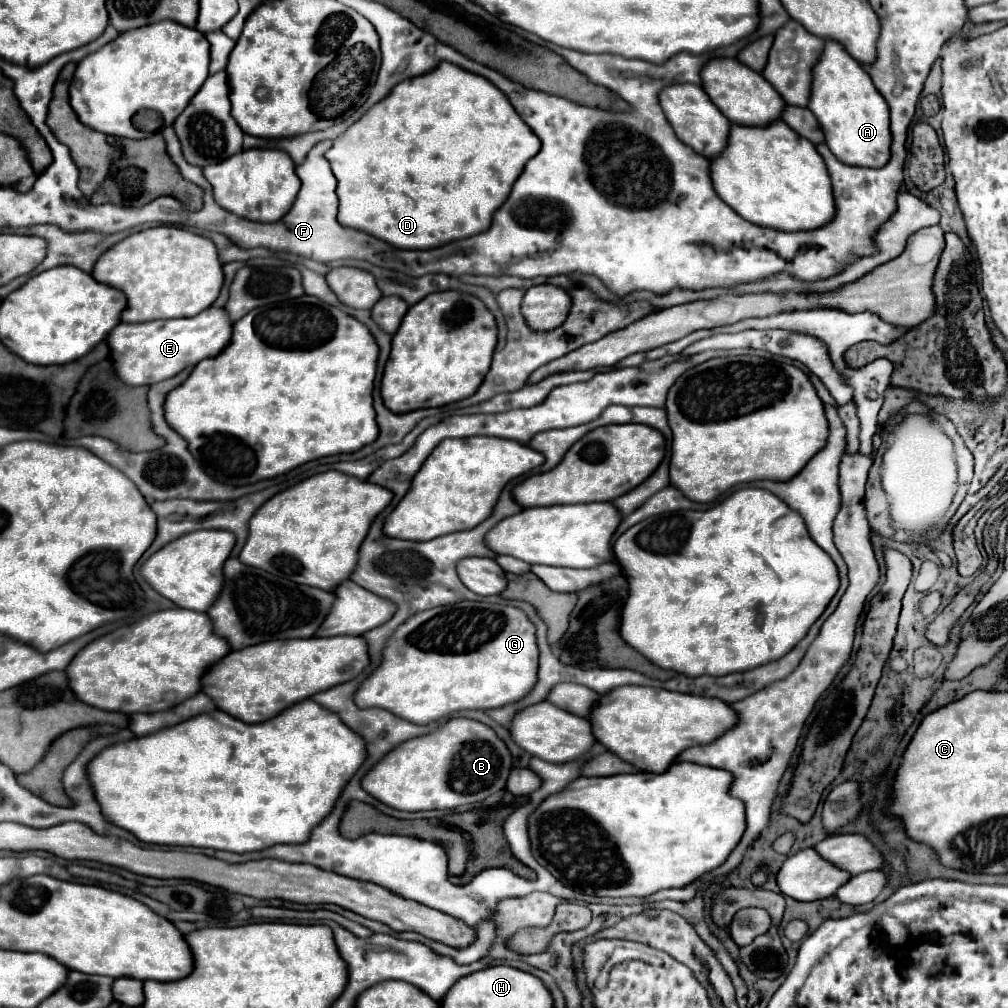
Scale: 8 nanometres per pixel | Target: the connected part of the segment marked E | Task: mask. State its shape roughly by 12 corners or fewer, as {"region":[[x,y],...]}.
{"region":[[218,307],[108,333],[120,381],[140,387],[218,355],[232,323]]}

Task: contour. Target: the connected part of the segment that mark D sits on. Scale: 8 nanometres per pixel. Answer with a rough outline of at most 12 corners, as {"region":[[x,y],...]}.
{"region":[[444,61],[326,153],[338,223],[412,251],[490,227],[540,139]]}

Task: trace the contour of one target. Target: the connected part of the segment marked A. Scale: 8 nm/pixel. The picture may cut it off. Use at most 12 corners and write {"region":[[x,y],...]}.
{"region":[[828,41],[810,111],[846,165],[890,161],[890,111]]}

